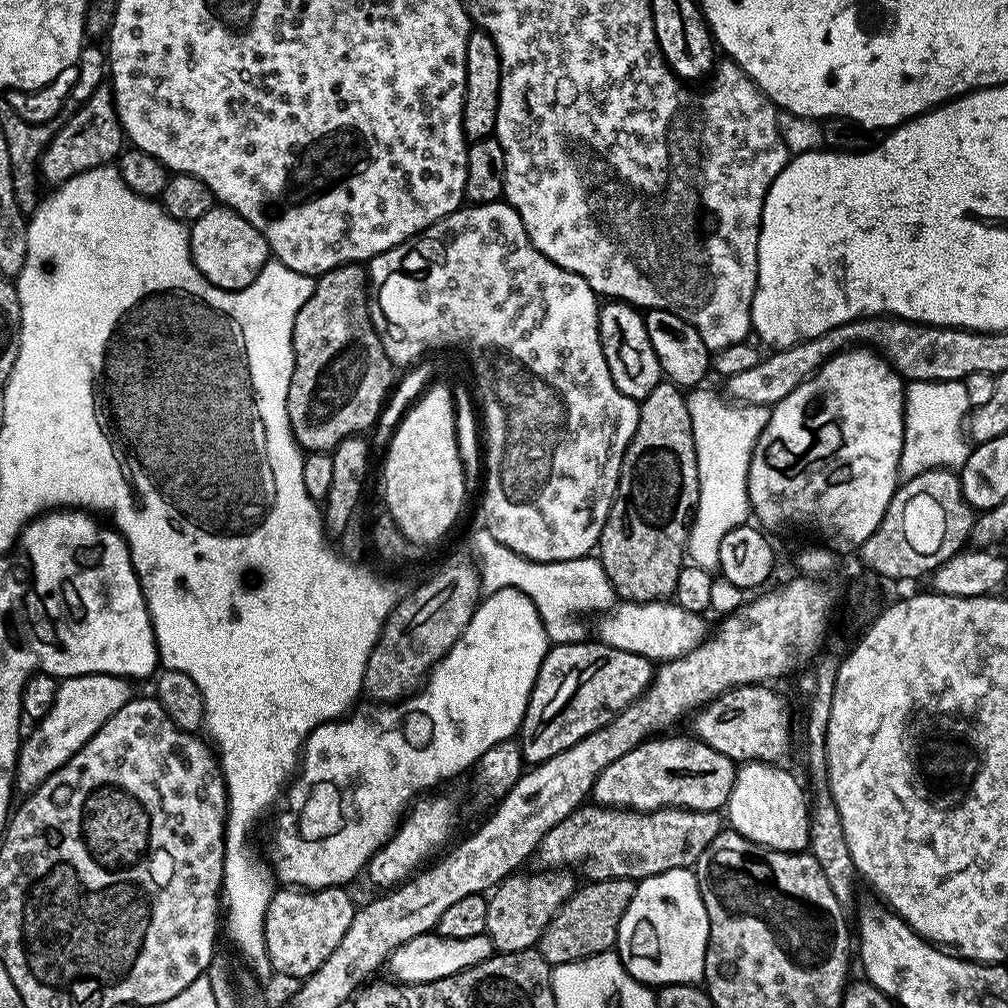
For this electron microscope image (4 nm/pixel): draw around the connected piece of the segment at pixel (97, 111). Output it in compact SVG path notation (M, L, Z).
M107 83L100 84L94 94L65 119L54 138L44 147L40 155L39 175L48 186L65 184L70 178L91 168L98 168L115 161L126 144L124 131L120 129L118 114L114 106L112 89Z

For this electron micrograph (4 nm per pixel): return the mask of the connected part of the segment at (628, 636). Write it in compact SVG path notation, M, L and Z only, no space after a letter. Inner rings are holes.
M651 600L649 604L620 602L599 617L599 643L633 652L653 662L676 660L694 650L706 639L704 632L705 617L698 612L682 610L675 602Z

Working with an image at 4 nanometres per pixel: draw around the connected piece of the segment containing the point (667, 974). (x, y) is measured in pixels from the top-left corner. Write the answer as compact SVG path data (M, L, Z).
M692 868L666 870L662 874L654 874L637 883L634 898L630 898L630 906L626 906L626 914L622 914L615 946L624 969L635 980L649 986L696 984L703 981L707 949L708 915L706 906L702 902L702 894L698 890L696 873Z

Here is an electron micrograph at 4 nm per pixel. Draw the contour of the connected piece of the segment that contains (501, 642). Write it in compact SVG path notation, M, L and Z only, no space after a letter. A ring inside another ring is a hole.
M514 588L489 592L477 604L476 612L470 618L470 622L459 642L432 667L427 680L424 681L419 690L413 692L410 696L405 696L402 702L365 703L365 708L357 707L355 710L341 716L338 720L332 720L329 724L320 724L316 727L304 744L302 763L286 788L286 799L283 801L283 804L285 803L284 813L277 818L276 829L272 832L272 860L270 859L270 867L275 879L284 886L291 886L301 890L315 890L317 888L348 886L348 883L359 872L361 875L367 869L368 861L371 860L375 852L396 833L406 809L413 801L428 794L431 788L438 787L443 780L452 780L455 776L462 775L468 767L469 771L473 766L480 763L482 754L486 754L486 750L490 750L490 746L498 746L498 742L513 739L519 733L520 723L523 722L528 709L528 700L532 696L532 688L538 678L540 664L544 661L544 656L548 653L549 647L548 632L544 628L543 620L530 597Z

